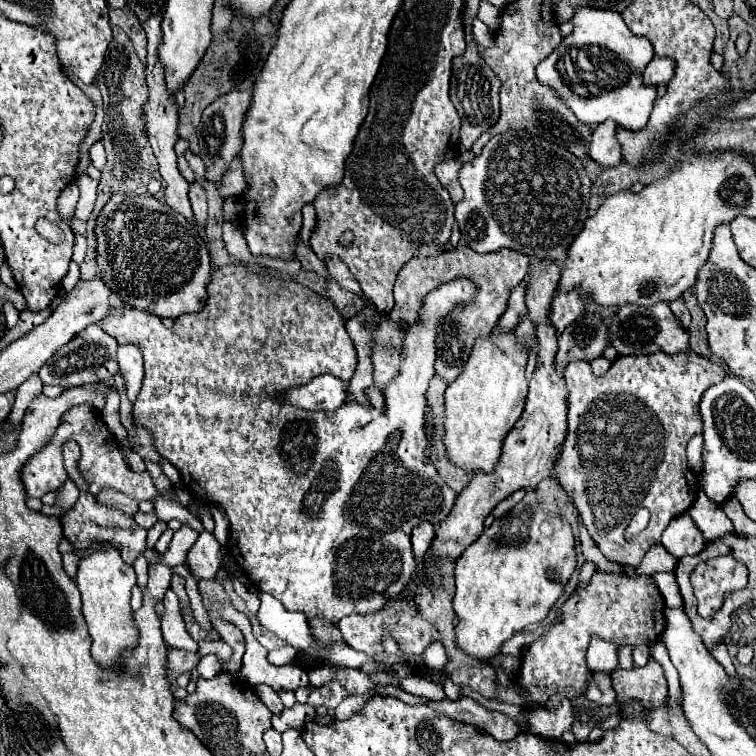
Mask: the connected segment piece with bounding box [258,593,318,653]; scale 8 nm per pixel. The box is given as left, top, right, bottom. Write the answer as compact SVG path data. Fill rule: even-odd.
M260 595L260 611L258 621L272 633L276 633L282 641L290 643L298 653L316 653L318 645L314 643L308 627L308 619L304 613L292 613L284 609L284 605L272 595Z

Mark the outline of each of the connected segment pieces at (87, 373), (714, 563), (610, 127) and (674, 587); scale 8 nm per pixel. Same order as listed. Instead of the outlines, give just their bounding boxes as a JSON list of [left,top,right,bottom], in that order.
[[38,325,118,387],[692,557,748,619],[588,121,622,167],[652,573,682,607]]

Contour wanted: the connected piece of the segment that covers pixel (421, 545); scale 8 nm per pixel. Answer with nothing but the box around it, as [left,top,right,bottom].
[412,521,434,563]

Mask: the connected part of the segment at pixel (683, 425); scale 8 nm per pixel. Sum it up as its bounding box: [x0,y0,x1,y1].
[552,349,728,567]

